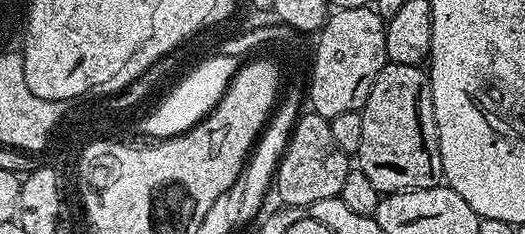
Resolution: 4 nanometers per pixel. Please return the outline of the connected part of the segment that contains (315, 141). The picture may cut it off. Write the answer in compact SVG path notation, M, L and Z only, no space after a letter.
M305 113L300 116L289 134L289 142L277 166L275 189L277 187L277 195L284 206L308 209L315 205L315 201L327 201L327 197L340 196L343 180L350 169L350 156L339 149L339 145L335 145L329 120Z

